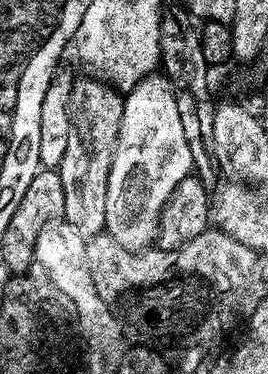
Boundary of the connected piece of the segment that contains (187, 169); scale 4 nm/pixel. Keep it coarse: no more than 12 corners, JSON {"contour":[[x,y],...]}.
{"contour":[[172,83],[127,91],[107,234],[128,250],[157,241],[160,214],[193,173]]}

